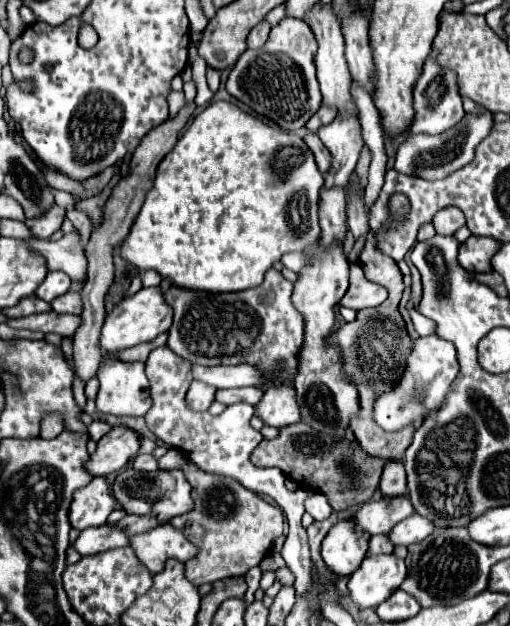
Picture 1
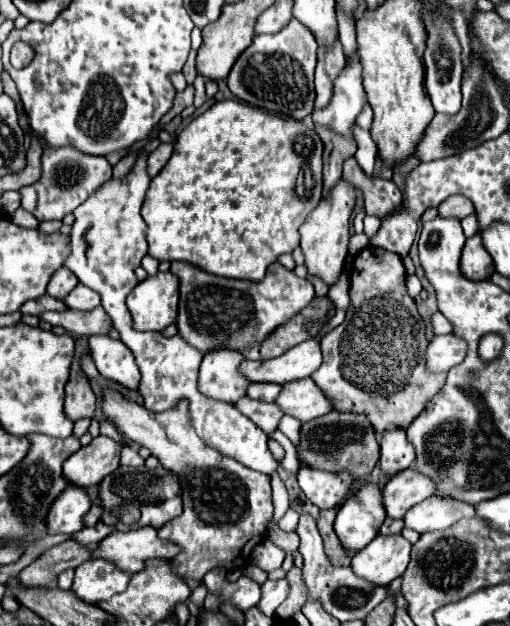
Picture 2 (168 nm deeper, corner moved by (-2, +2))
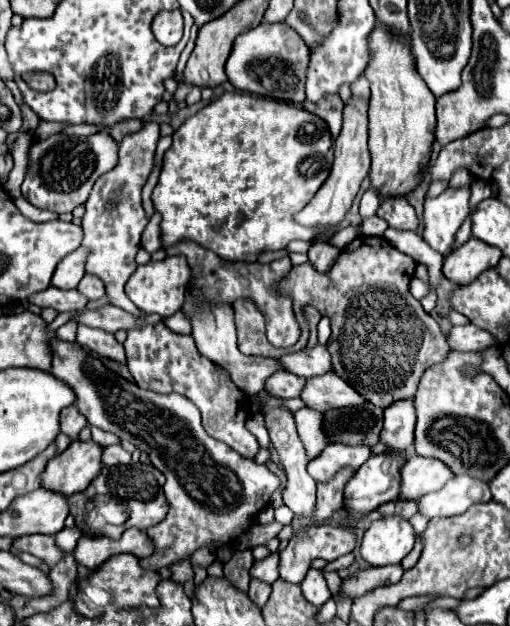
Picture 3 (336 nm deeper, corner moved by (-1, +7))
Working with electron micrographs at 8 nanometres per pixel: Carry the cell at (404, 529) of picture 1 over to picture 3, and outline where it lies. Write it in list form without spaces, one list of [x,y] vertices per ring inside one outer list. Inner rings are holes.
[[[455,476],[441,490],[419,498],[419,512],[429,518],[457,516],[463,514],[469,506],[489,500],[491,490],[487,482],[475,480],[473,476]]]

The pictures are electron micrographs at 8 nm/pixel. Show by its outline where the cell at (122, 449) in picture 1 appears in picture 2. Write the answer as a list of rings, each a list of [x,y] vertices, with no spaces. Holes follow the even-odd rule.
[[[94,437],[88,447],[82,447],[66,459],[64,477],[78,487],[98,485],[120,465],[122,447],[122,443],[116,443],[110,437]]]

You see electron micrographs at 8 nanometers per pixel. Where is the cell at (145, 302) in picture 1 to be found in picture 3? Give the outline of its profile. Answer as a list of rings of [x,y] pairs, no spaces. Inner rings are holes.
[[[167,256],[165,260],[159,262],[149,260],[147,264],[137,266],[137,270],[125,284],[125,294],[141,312],[145,314],[157,312],[161,318],[167,318],[173,316],[177,310],[181,310],[189,282],[191,282],[191,268],[187,268],[187,260],[183,260],[183,256]]]

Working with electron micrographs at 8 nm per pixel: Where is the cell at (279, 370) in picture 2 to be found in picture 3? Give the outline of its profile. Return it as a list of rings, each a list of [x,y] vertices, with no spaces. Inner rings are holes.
[[[317,344],[311,350],[305,348],[301,352],[285,354],[279,358],[279,362],[287,372],[293,372],[303,378],[321,376],[321,374],[331,372],[331,354],[327,352],[327,346],[321,346],[321,344]]]

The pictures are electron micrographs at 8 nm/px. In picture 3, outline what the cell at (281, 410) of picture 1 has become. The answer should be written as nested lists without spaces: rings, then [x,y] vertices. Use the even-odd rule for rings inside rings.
[[[327,372],[327,376],[307,378],[301,398],[309,408],[319,412],[365,404],[363,396],[359,396],[355,388],[351,388],[343,378],[335,376],[335,372]]]

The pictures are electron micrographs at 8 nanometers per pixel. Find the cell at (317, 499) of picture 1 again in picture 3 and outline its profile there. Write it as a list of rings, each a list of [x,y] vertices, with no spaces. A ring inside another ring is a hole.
[[[329,444],[319,458],[309,462],[309,474],[317,482],[329,480],[343,466],[359,468],[371,456],[371,448],[363,448],[363,444]]]

